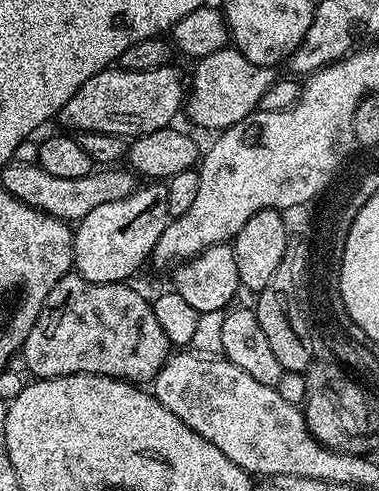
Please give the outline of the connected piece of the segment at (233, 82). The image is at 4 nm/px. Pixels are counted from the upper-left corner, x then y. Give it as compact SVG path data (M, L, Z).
M227 47L220 51L212 51L212 55L197 58L194 74L188 77L188 96L184 102L185 116L190 116L194 125L202 129L214 129L221 131L240 123L244 118L258 109L260 99L264 99L264 91L272 87L276 80L275 70L269 65L257 65L252 63L244 54L233 47Z

